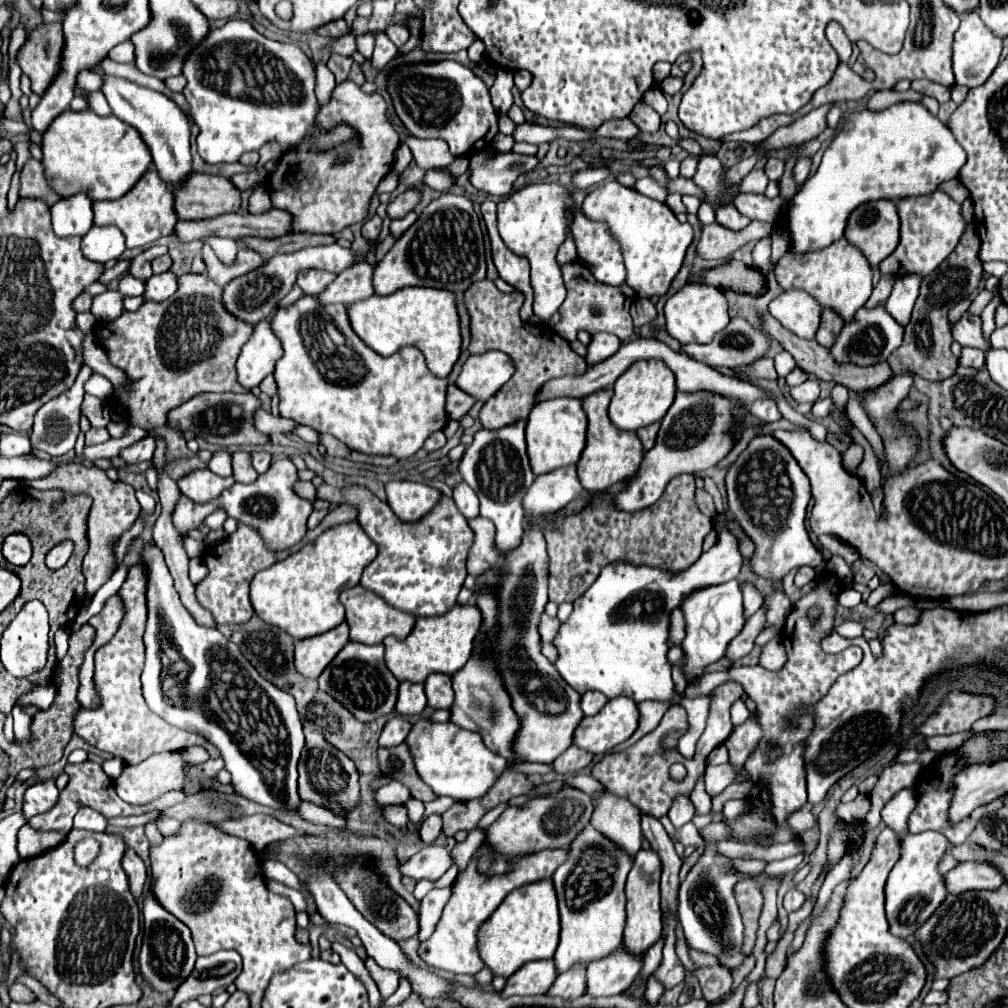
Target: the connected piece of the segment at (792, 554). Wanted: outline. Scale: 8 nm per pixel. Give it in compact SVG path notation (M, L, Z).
M754 436L748 448L728 468L726 476L728 508L734 520L756 544L752 570L766 578L784 578L788 570L800 566L824 568L820 552L806 534L806 508L810 502L810 484L790 450L774 436Z

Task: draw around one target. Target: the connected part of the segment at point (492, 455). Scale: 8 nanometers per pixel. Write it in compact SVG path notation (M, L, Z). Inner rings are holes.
M516 424L500 430L486 430L486 428L478 430L458 464L458 472L462 480L478 494L480 516L496 524L496 546L500 550L514 548L520 542L520 532L524 530L522 496L526 494L526 490L534 480L526 456L524 424ZM490 496L504 496L504 498L490 498Z

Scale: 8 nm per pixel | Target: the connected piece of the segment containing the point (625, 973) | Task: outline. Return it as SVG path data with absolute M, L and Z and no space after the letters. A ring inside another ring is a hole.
M616 950L608 960L596 960L586 968L586 994L614 996L622 994L642 970L642 958L628 956L624 950Z

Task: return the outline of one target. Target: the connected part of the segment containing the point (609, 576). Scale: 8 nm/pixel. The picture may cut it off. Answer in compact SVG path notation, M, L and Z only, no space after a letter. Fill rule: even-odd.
M716 516L718 538L714 546L708 552L702 552L702 556L684 572L670 574L662 572L658 568L650 566L632 566L626 562L614 562L602 570L598 580L588 588L584 596L580 596L574 602L574 612L560 626L560 632L554 640L558 648L558 660L554 662L560 676L580 694L588 690L598 690L606 698L616 696L628 696L634 702L644 700L658 700L658 702L678 702L682 696L674 690L672 674L670 674L670 662L666 658L668 652L668 616L674 608L678 608L688 596L688 592L694 592L696 588L704 588L708 584L722 584L740 574L740 568L744 564L744 556L740 554L740 538L728 528L728 516Z

